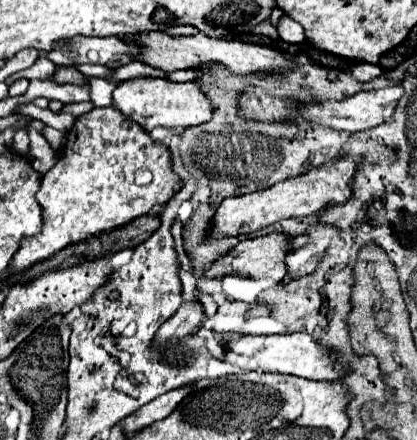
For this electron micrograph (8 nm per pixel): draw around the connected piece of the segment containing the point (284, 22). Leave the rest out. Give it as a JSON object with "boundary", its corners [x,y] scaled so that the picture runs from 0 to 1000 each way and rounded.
{"boundary":[[[679,36],[669,45],[669,64],[664,68],[669,68],[669,82],[683,95],[693,95],[693,100],[722,100],[722,95],[731,95],[731,77],[727,77],[722,55],[712,55],[707,45],[698,45],[693,36]]]}

